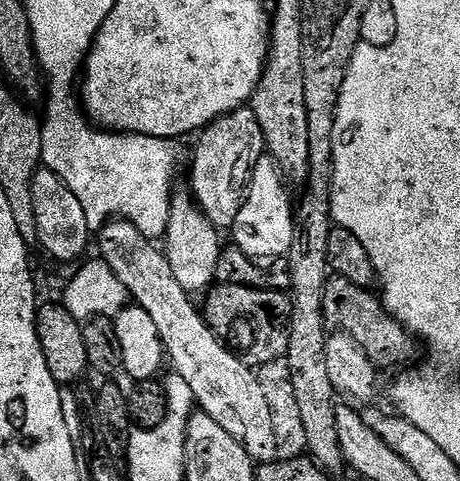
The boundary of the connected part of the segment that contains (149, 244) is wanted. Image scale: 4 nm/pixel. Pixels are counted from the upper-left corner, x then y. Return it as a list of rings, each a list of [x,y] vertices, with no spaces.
[[[113,219],[99,230],[99,260],[106,262],[118,275],[121,283],[128,288],[128,294],[135,304],[141,305],[154,319],[158,335],[164,344],[167,360],[172,361],[184,385],[196,396],[199,408],[214,423],[218,423],[242,447],[253,462],[271,463],[277,460],[276,439],[278,440],[278,421],[272,418],[273,402],[269,390],[255,377],[253,366],[245,358],[229,349],[208,326],[204,314],[193,298],[174,279],[165,250],[160,249],[153,238],[148,237],[134,223],[123,219]]]

